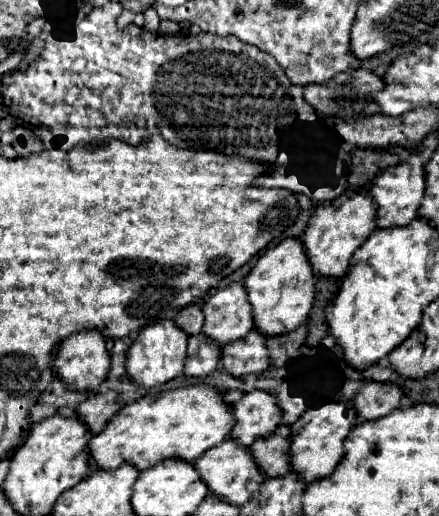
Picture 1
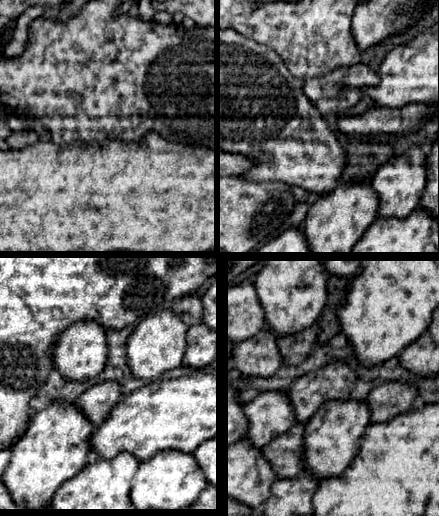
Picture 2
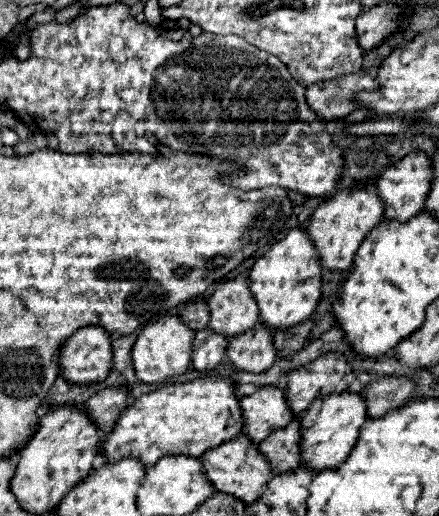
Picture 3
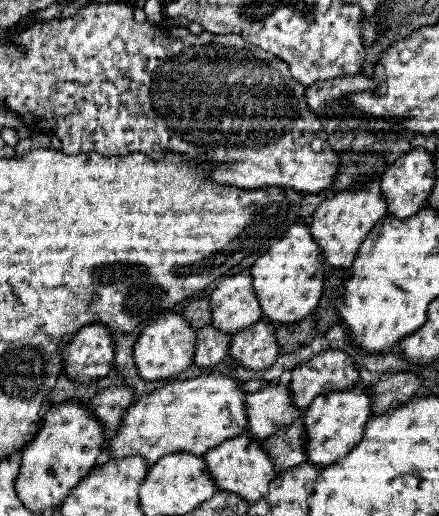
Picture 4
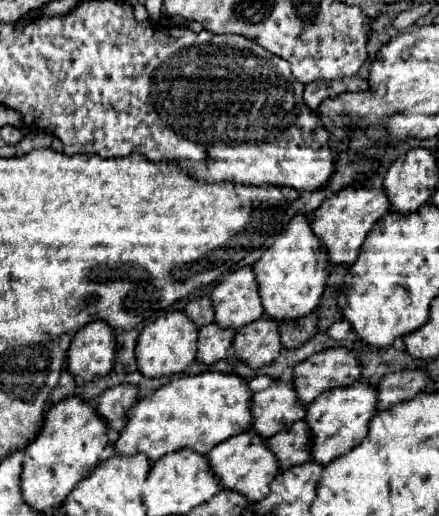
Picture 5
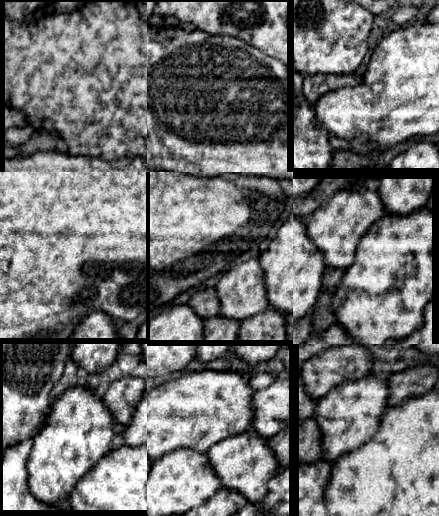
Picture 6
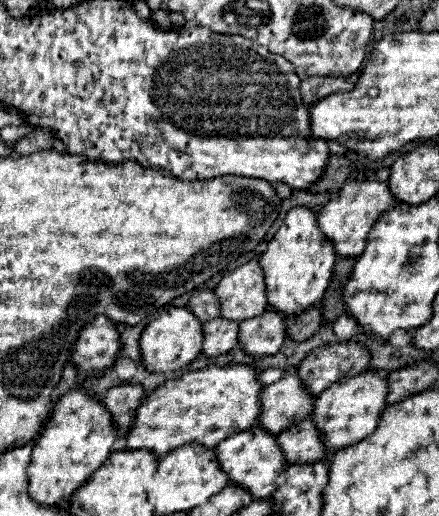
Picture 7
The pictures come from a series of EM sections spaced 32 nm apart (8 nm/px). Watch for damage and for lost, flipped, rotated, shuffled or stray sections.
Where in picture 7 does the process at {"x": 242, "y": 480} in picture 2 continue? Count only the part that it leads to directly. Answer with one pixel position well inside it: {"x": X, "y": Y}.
{"x": 254, "y": 460}

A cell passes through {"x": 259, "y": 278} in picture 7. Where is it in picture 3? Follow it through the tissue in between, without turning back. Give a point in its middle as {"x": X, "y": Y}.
{"x": 233, "y": 311}

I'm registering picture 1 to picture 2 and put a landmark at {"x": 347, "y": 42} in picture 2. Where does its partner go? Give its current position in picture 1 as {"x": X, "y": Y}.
{"x": 349, "y": 48}

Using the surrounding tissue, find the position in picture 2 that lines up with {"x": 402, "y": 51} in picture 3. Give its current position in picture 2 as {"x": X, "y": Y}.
{"x": 400, "y": 45}

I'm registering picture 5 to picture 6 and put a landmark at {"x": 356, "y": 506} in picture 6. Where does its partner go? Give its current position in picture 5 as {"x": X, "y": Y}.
{"x": 350, "y": 506}

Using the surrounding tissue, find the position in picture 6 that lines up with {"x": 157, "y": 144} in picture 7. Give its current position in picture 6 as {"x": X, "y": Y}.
{"x": 151, "y": 146}

